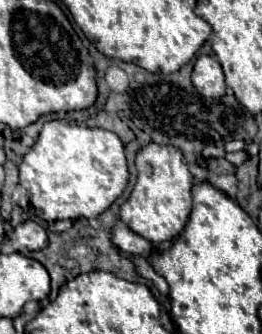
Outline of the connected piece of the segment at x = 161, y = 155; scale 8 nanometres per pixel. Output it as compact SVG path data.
M151 143L137 153L137 183L129 195L129 199L121 205L119 217L121 221L137 235L151 243L163 243L175 239L183 227L187 225L191 213L191 187L193 175L189 167L183 163L183 155L175 147L161 147Z

